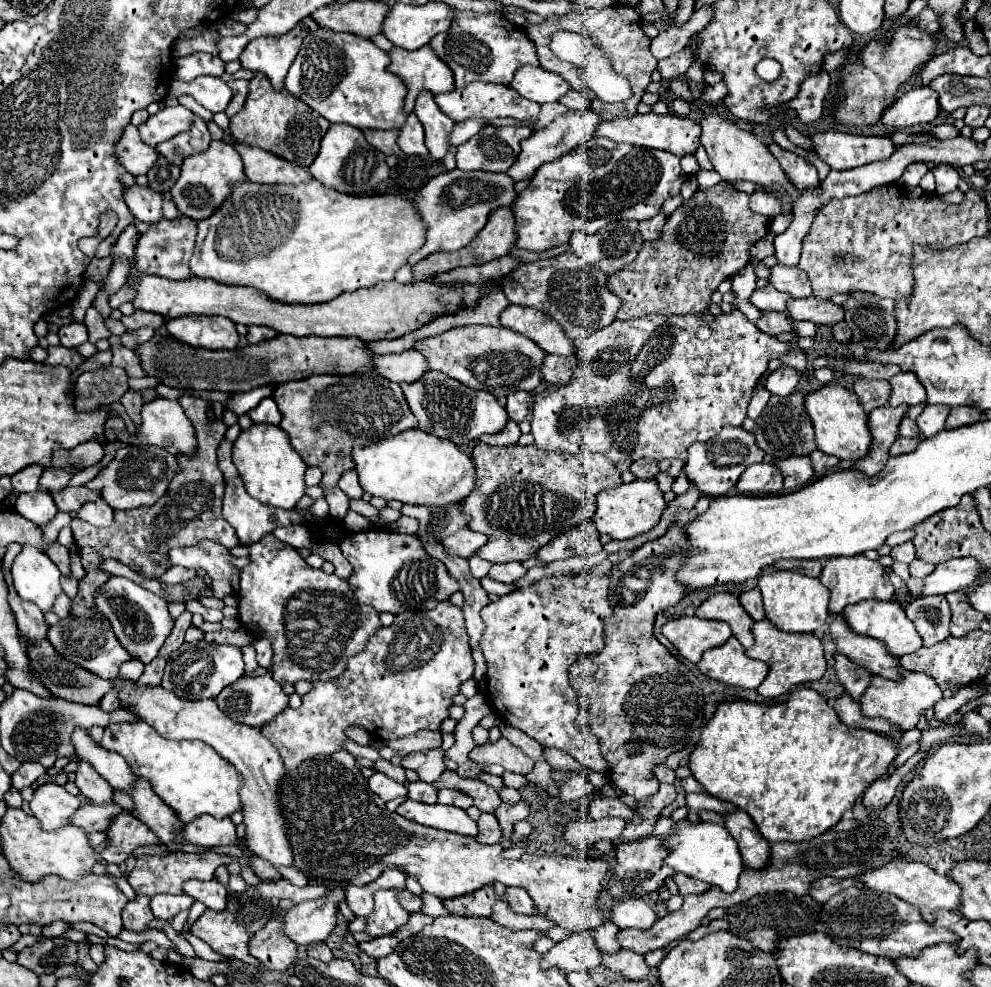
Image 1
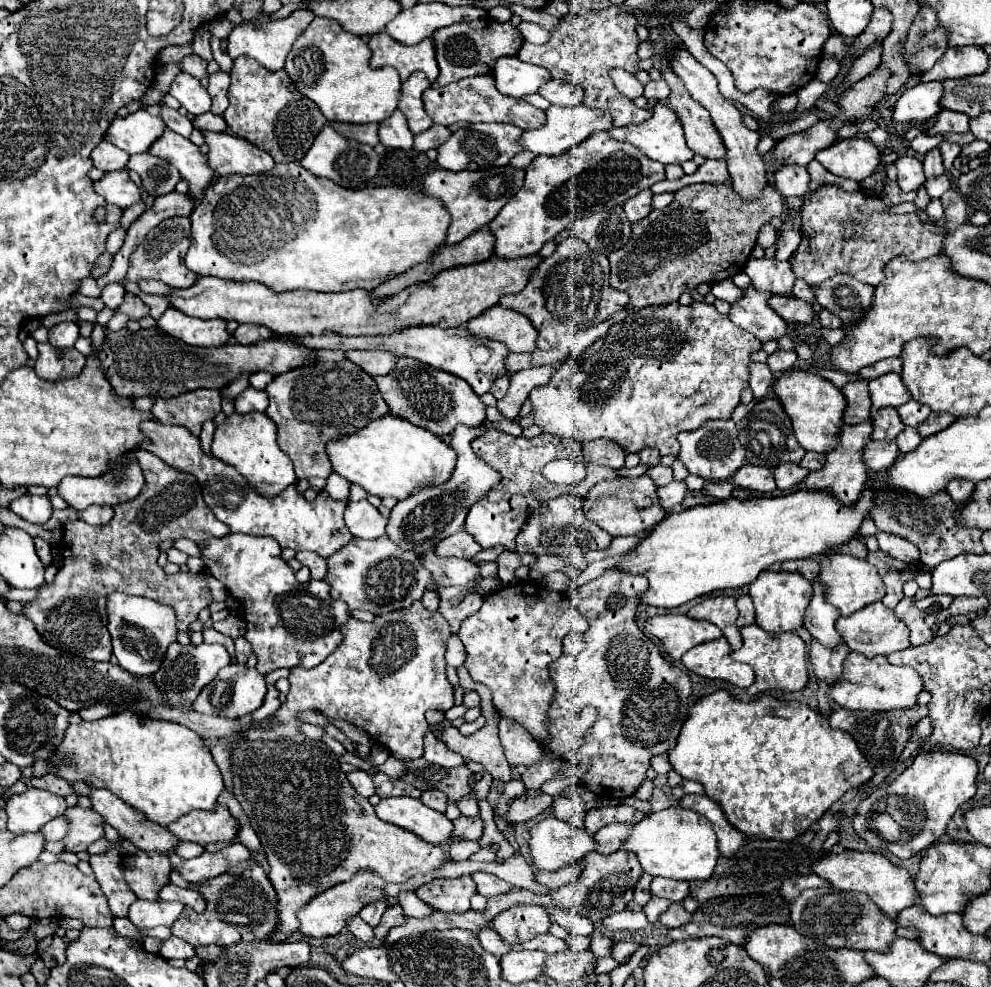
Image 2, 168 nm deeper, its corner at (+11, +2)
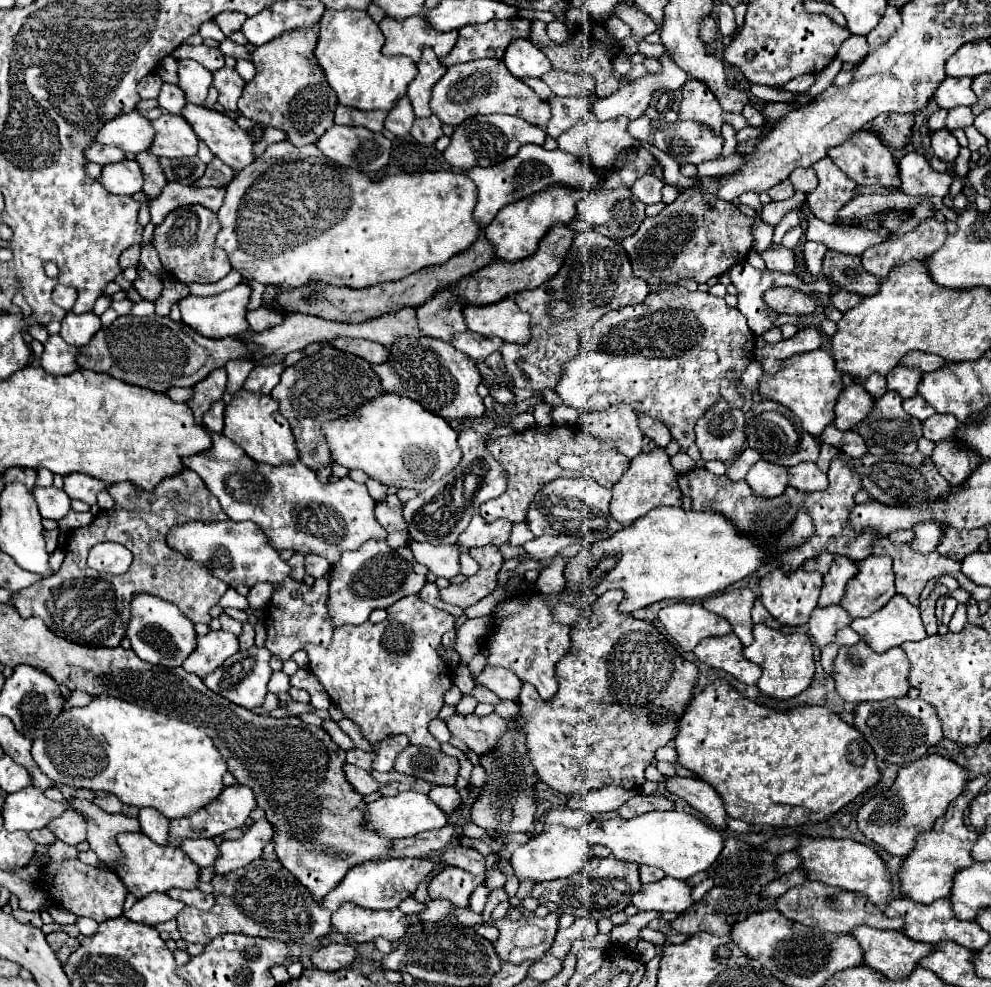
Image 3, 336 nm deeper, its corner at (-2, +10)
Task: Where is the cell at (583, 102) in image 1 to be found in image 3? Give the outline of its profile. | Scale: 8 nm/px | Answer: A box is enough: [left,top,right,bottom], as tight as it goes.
[541,70,595,96]

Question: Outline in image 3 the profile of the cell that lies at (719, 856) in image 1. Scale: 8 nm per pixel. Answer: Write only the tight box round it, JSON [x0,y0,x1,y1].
[585,810,723,880]

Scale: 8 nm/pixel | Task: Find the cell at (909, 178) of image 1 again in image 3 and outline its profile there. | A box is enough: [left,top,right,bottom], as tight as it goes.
[899,152,951,198]

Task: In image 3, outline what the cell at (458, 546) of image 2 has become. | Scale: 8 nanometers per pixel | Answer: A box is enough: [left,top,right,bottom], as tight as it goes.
[459,514,511,548]

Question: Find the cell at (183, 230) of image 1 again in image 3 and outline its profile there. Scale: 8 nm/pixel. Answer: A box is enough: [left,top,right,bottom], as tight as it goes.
[153,206,231,284]

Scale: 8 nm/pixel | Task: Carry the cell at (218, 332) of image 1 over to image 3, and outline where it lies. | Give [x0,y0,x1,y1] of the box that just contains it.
[179,282,251,338]

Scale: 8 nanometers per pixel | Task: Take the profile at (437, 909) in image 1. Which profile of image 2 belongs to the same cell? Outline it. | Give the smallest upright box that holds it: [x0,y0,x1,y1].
[522,932,568,954]

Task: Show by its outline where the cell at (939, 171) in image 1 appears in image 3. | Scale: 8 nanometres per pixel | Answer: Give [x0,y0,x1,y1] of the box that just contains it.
[931,128,961,162]

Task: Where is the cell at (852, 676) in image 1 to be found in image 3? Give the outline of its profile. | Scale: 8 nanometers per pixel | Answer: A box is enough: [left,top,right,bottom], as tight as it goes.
[807,606,851,648]

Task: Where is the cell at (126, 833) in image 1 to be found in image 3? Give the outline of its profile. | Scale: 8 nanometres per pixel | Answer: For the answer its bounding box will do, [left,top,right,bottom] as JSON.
[47,810,87,844]

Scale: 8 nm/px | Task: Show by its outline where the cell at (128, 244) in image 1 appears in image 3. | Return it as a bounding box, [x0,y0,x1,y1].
[135,152,167,198]

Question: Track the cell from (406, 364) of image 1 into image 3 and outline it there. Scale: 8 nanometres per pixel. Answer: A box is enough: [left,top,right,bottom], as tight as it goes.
[329,338,387,364]

